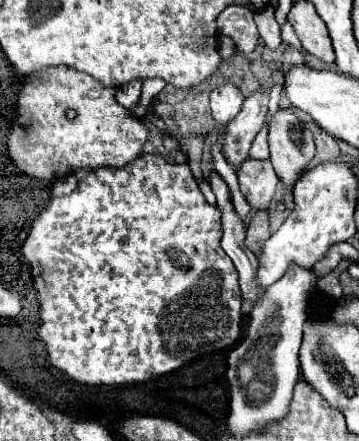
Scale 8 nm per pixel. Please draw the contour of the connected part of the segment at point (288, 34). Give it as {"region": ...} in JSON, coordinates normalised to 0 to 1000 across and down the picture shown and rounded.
{"region":[[[794,48],[794,57],[788,57],[788,66],[783,66],[783,75],[788,75],[788,93],[794,98],[805,98],[805,102],[822,102],[844,125],[850,125],[850,116],[838,111],[838,98],[833,98],[833,84],[822,79],[822,66],[816,66],[816,57],[805,52],[805,48]]]}

